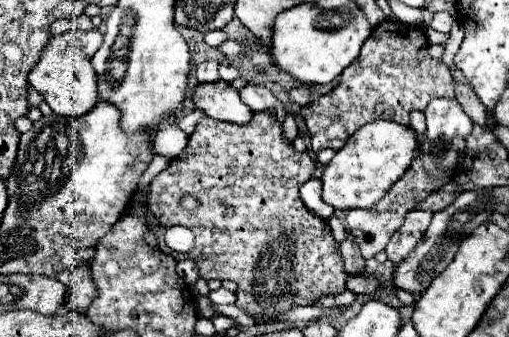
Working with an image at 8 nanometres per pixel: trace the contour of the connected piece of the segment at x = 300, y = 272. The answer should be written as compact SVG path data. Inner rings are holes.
M258 111L258 113L252 117L252 121L246 123L246 125L234 125L234 123L224 123L224 121L214 121L214 119L210 119L210 117L204 117L204 119L198 123L196 131L190 135L188 147L186 147L178 157L174 157L174 159L170 161L168 169L164 169L162 173L158 173L158 177L150 183L150 189L148 189L148 193L150 193L148 209L156 215L156 219L158 219L158 229L166 229L166 227L174 227L174 225L184 225L184 227L188 227L188 229L194 233L194 237L196 237L194 249L192 249L190 253L176 253L176 251L174 251L174 253L170 253L170 255L176 257L176 259L192 259L192 261L198 265L198 273L200 273L202 279L218 279L218 281L230 279L230 281L234 281L234 283L238 285L238 289L236 289L236 307L240 307L240 309L244 309L244 311L248 311L248 313L250 313L250 307L268 307L268 311L288 311L288 307L314 305L314 303L316 303L320 297L324 297L324 295L338 295L340 291L344 291L344 289L346 289L346 279L348 279L348 275L346 275L346 271L344 271L342 255L336 251L336 243L334 243L334 239L332 239L328 221L324 221L324 219L312 215L312 213L304 207L304 203L302 203L302 199L300 199L300 193L298 193L300 185L306 183L306 181L312 177L312 173L314 173L314 159L312 159L308 153L296 153L294 147L292 147L290 143L286 143L286 141L280 137L280 133L282 133L282 127L280 127L280 125L276 123L276 119L270 117L266 111ZM182 195L194 195L194 197L200 201L198 211L188 213L188 211L178 209ZM224 205L234 205L234 207L236 207L236 215L234 215L234 217L224 217L224 211L222 211Z

